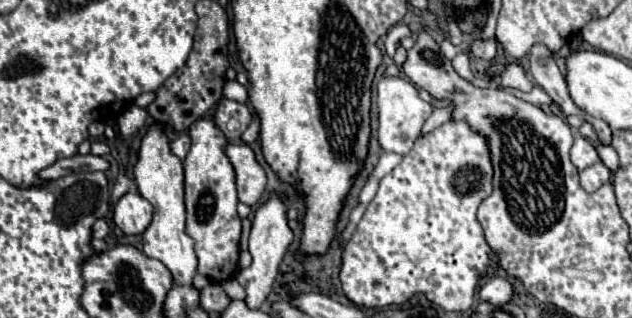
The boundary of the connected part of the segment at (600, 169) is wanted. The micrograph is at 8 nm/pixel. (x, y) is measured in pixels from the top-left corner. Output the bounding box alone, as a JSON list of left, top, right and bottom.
[580,161,612,193]

